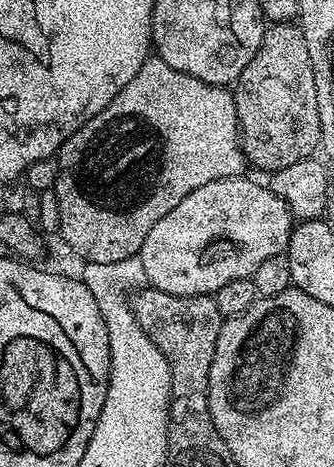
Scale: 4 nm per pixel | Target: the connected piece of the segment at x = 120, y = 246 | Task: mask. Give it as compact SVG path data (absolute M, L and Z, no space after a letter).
M149 56L147 61L142 63L138 75L114 95L114 99L94 119L90 119L74 135L70 135L64 140L64 146L61 147L58 154L60 163L60 174L56 180L54 196L56 196L56 209L60 212L60 233L64 236L64 241L77 253L78 256L84 257L85 262L93 261L94 263L118 263L118 259L130 259L137 256L146 243L146 235L154 228L154 223L162 219L190 191L198 191L198 187L206 187L206 183L214 183L218 179L227 177L238 177L245 172L246 162L244 160L244 147L240 144L240 124L238 123L238 111L236 110L236 98L223 85L211 85L202 83L202 79L194 79L190 75L182 75L182 71L174 71L170 63L166 63L158 56Z

